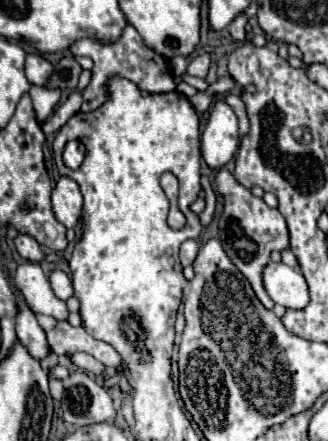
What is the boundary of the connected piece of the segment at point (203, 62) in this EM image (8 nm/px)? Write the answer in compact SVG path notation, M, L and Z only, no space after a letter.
M204 53L204 55L200 55L200 57L190 61L188 75L192 75L192 77L206 77L208 75L208 67L210 67L210 57Z

